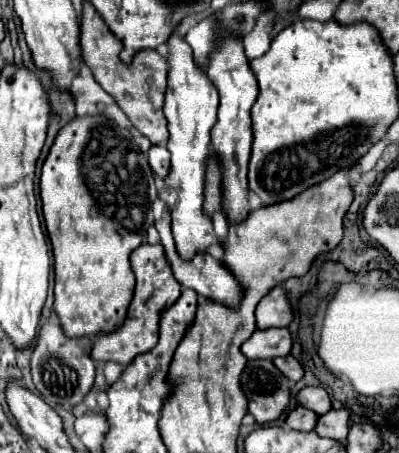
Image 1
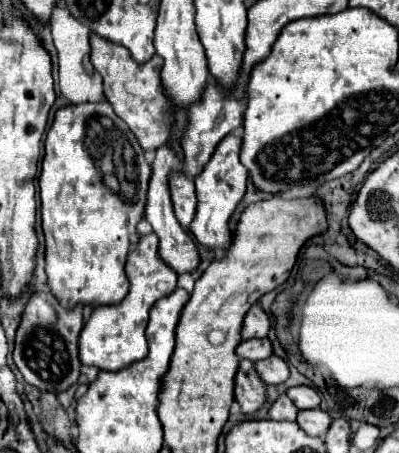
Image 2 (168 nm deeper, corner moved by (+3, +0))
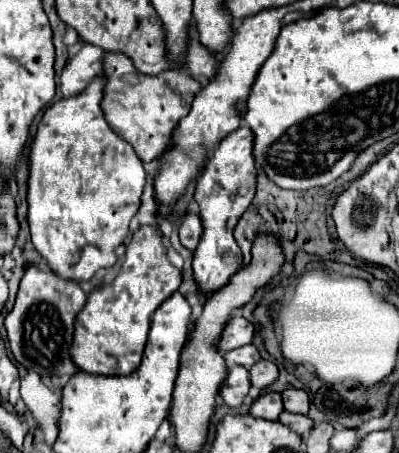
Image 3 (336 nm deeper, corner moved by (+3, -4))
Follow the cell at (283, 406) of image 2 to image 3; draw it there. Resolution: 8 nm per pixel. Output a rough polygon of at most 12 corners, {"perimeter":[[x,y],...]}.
{"perimeter":[[265,392],[253,400],[249,414],[277,420],[283,412],[279,392]]}

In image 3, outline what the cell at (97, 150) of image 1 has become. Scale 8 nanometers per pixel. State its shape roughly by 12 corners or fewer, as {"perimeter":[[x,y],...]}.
{"perimeter":[[105,74],[51,104],[27,222],[69,280],[115,264],[145,186]]}

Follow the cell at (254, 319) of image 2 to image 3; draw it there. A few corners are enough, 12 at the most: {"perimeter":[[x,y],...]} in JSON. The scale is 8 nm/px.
{"perimeter":[[233,314],[219,336],[217,350],[251,344],[253,326]]}

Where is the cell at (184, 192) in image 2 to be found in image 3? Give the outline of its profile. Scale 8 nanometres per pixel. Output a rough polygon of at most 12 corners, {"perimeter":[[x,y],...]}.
{"perimeter":[[189,214],[181,228],[181,244],[195,252],[203,226],[197,214]]}

